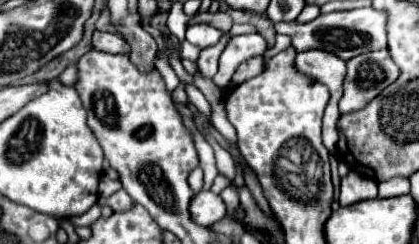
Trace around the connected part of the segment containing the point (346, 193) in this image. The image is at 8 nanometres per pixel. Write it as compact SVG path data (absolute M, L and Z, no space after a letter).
M350 171L341 178L339 204L349 206L377 196L377 182L369 176Z

